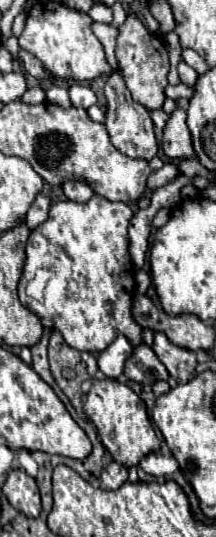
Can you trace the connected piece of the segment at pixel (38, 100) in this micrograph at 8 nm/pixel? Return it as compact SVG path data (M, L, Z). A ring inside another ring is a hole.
M30 88L30 90L26 90L24 92L24 96L20 98L24 104L42 104L44 100L46 100L46 94L44 94L44 90L42 88Z

